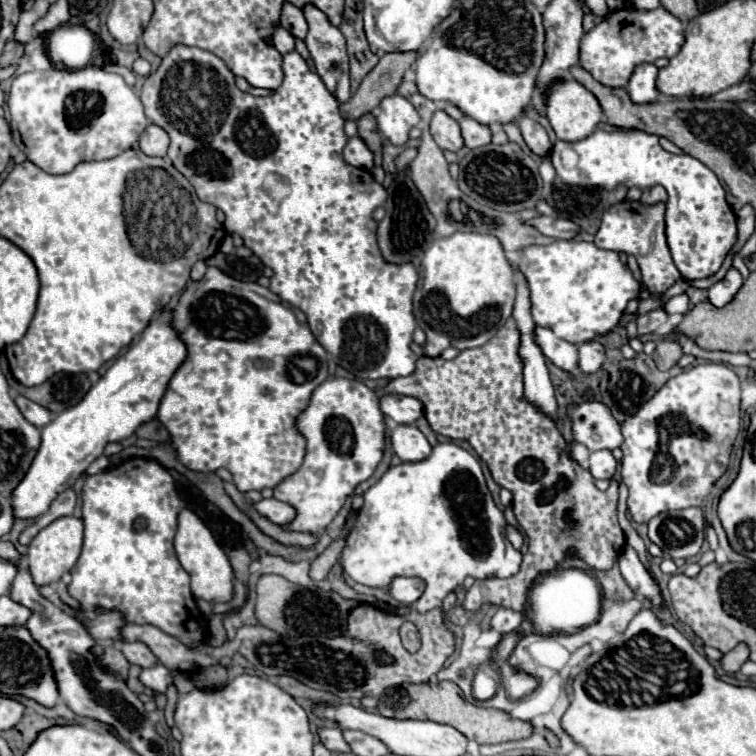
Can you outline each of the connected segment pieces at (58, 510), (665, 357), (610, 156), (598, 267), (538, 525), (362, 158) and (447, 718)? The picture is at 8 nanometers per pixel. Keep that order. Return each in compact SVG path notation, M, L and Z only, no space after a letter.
M73 488L63 490L63 492L53 500L53 504L49 506L49 510L47 510L45 514L41 514L31 526L25 528L25 532L21 534L19 542L21 542L21 544L29 544L31 538L33 538L41 528L45 528L47 524L51 524L53 520L57 520L57 518L61 518L61 516L71 516L73 510L75 510L75 502L77 502L75 490L73 490Z
M665 338L665 340L657 342L657 350L653 352L653 360L659 370L673 368L679 358L681 358L681 346L675 340Z
M595 130L593 134L589 134L587 138L577 140L577 142L557 140L549 158L551 158L553 168L555 168L557 176L561 178L561 182L569 184L569 186L601 186L601 188L609 188L609 190L613 190L619 184L639 186L643 190L651 188L655 184L665 186L665 190L669 194L667 212L665 212L667 242L669 242L671 256L673 256L673 260L685 280L695 280L695 278L705 278L705 276L715 274L719 270L723 258L727 256L727 252L737 242L735 214L725 200L725 190L721 188L717 176L705 164L695 160L693 156L687 156L687 154L675 156L675 154L665 152L659 146L657 136L653 136L653 134L647 134L641 130L629 130L629 132L625 132L625 130L617 130L617 132Z
M555 240L549 246L527 246L517 258L515 270L519 270L529 284L533 322L549 328L555 336L571 344L583 344L613 330L623 316L627 302L639 294L639 282L633 278L631 270L621 264L617 252L601 250L595 244L581 240Z
M509 318L497 334L479 348L461 350L457 358L443 360L443 358L427 358L421 356L417 360L417 370L411 376L395 378L381 392L389 394L403 394L415 396L421 400L425 408L425 418L433 432L443 434L453 440L467 440L477 456L489 466L493 480L507 488L513 494L513 512L519 526L525 530L529 548L523 556L521 570L507 578L507 580L475 580L475 584L467 590L463 608L477 612L483 604L495 604L501 608L521 612L527 602L527 590L531 588L533 580L543 574L555 570L563 560L577 556L581 558L591 570L609 570L613 568L615 560L625 548L625 534L617 522L617 488L619 484L611 480L611 486L601 492L593 484L593 476L589 470L579 466L571 458L571 446L559 432L555 420L545 416L539 408L527 402L523 394L523 360L519 356L521 334L517 330L517 322Z
M361 136L349 138L349 142L347 142L345 150L343 150L343 158L351 166L373 170L373 152L367 148L367 144L365 144L365 140Z
M423 682L423 684L399 684L393 688L387 688L379 696L377 714L385 718L415 718L415 720L431 720L439 724L449 724L455 730L459 730L469 740L475 740L479 744L499 744L507 740L523 740L531 732L531 724L523 720L515 720L509 714L493 708L479 708L469 704L463 698L463 692L453 682Z

